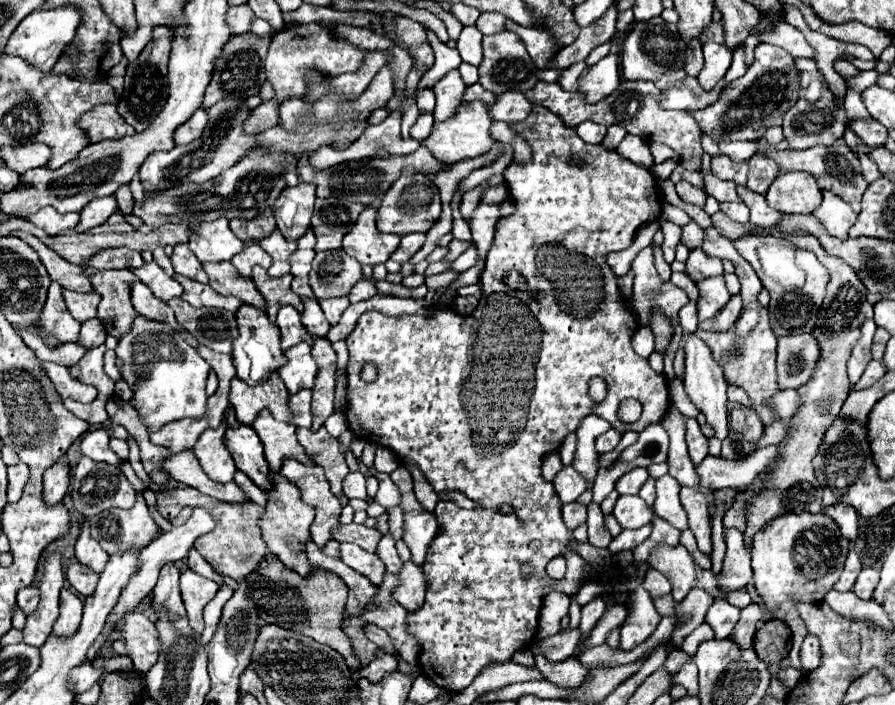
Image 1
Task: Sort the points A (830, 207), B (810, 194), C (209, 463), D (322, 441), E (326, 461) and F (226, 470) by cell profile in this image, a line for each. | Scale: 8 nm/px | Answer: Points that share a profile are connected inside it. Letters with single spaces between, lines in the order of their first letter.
A
B
C F
D E

